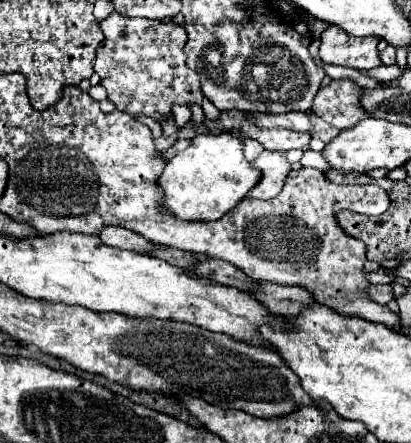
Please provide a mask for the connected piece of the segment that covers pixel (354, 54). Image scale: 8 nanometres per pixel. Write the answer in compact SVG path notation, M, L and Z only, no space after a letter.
M328 26L320 36L320 60L324 64L340 64L356 70L370 70L382 66L378 54L378 38L346 36L342 28Z

